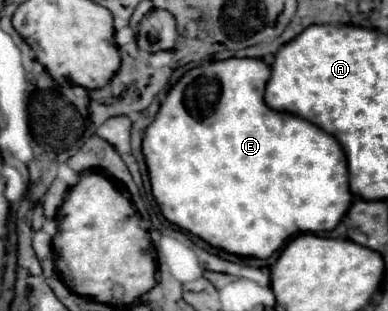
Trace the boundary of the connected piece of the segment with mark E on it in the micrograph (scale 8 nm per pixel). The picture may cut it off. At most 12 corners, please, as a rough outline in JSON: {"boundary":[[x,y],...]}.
{"boundary":[[269,65],[195,67],[143,139],[165,219],[271,257],[353,199]]}

